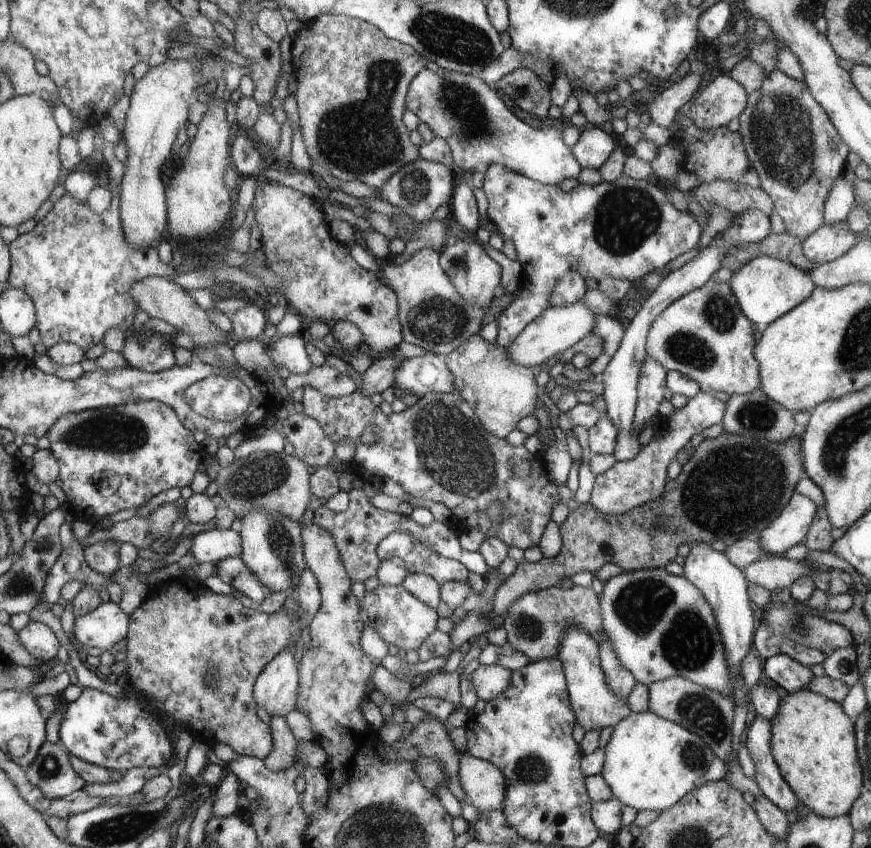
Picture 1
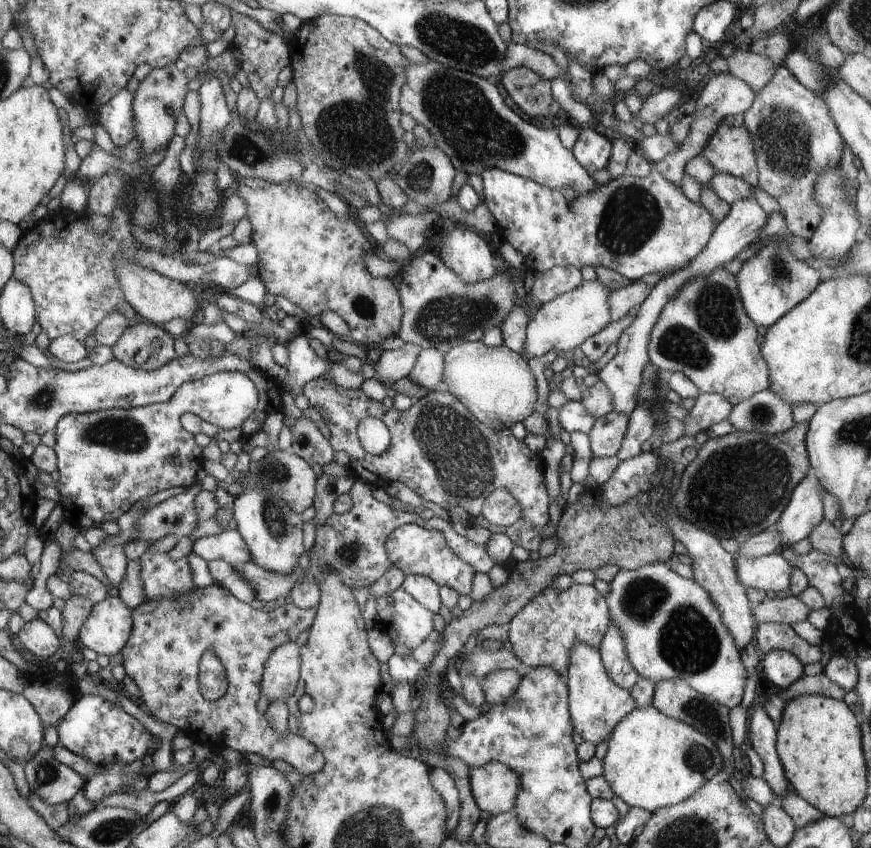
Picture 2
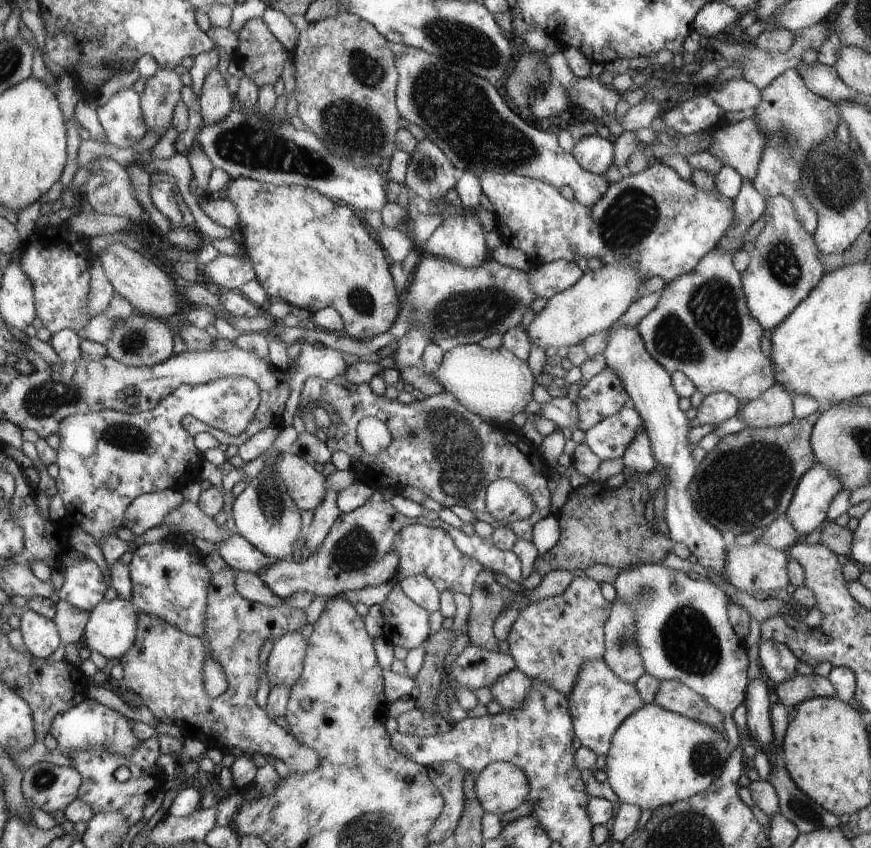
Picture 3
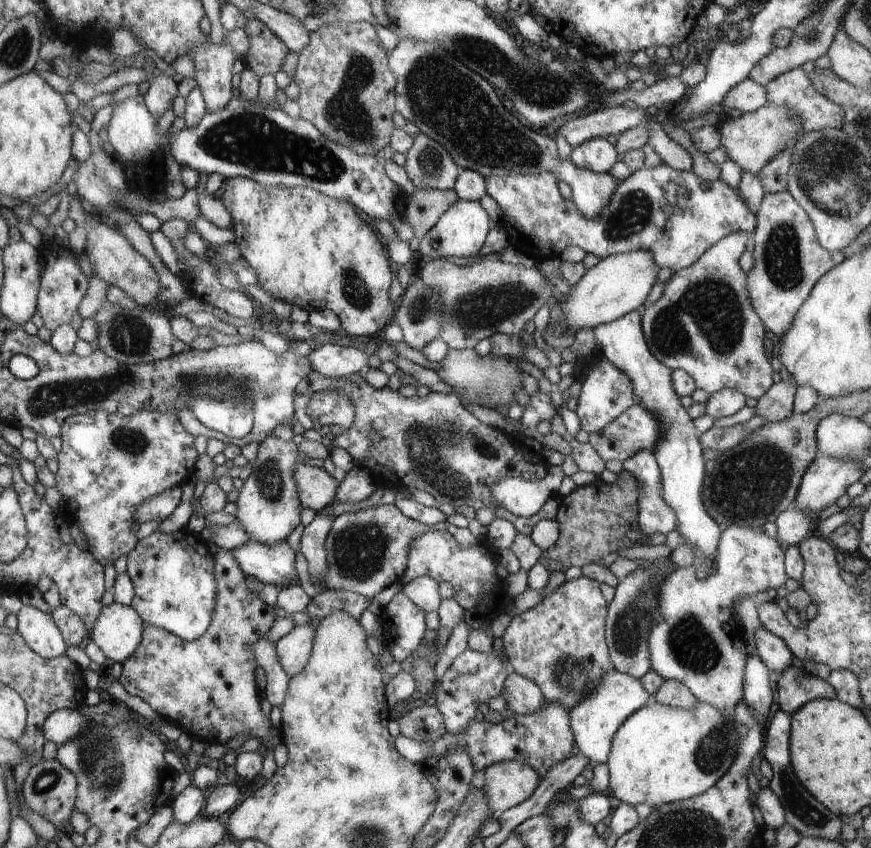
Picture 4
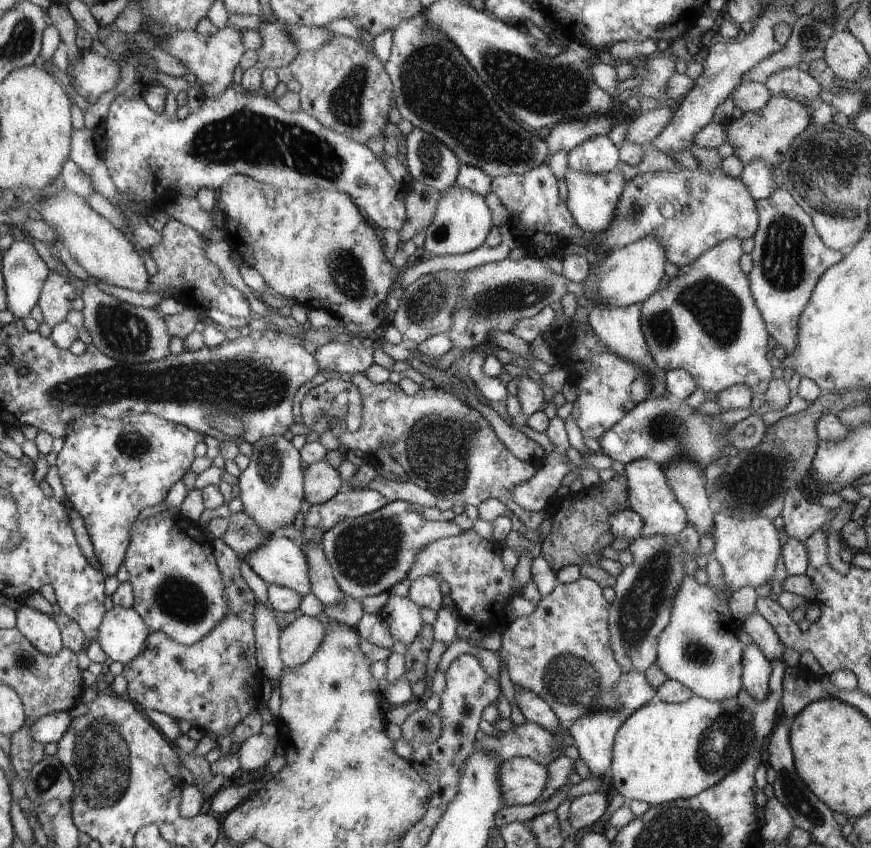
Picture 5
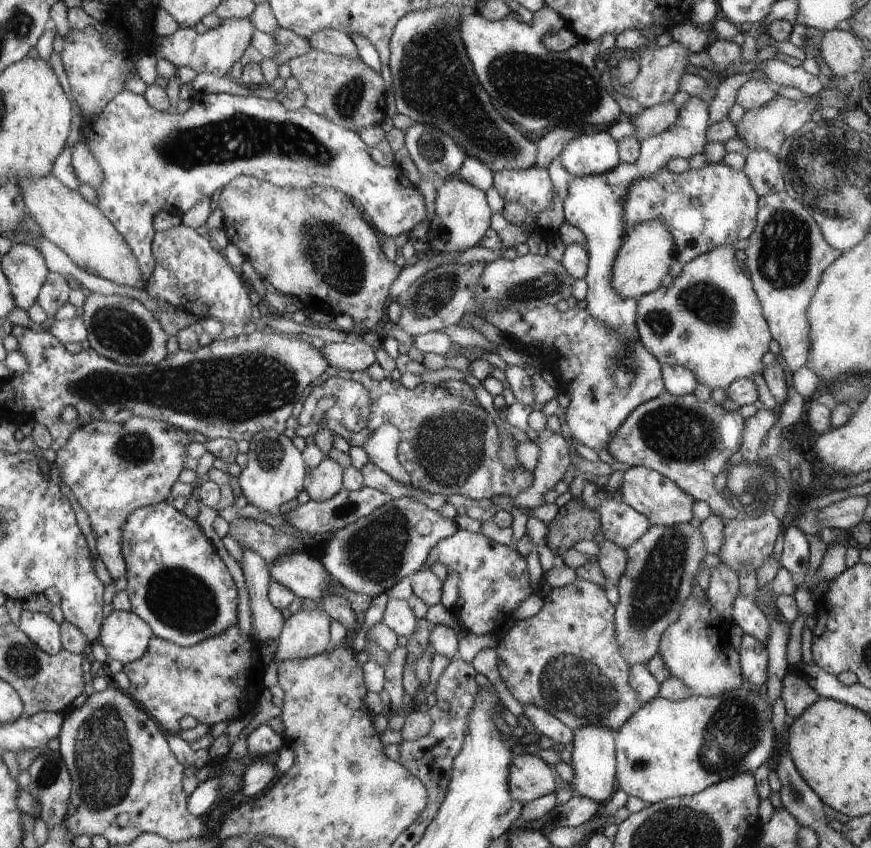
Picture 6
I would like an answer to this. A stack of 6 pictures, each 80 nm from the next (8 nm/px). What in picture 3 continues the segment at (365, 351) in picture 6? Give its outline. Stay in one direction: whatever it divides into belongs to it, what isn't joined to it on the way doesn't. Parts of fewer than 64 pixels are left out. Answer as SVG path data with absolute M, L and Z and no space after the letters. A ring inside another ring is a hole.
M302 341L298 356L291 360L286 370L289 379L287 386L291 391L281 426L290 426L293 417L298 414L298 400L301 398L301 390L307 378L331 379L342 376L348 370L351 365L344 362L343 355L343 352L330 347L317 347Z

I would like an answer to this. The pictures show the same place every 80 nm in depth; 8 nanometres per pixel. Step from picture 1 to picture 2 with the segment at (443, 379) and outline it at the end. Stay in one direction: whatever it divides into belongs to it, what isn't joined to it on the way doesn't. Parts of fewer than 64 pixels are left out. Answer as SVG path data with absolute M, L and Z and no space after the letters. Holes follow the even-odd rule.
M422 349L418 354L416 366L409 376L422 388L436 391L442 382L442 372L444 372L443 355L435 349Z

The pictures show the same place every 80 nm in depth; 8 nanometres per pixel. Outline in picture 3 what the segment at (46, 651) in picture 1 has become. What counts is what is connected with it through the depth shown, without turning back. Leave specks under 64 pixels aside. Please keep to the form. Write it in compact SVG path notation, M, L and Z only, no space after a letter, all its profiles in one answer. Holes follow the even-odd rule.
M26 610L20 618L19 630L27 651L40 660L45 660L52 655L52 652L56 652L56 648L60 646L57 624L31 610Z

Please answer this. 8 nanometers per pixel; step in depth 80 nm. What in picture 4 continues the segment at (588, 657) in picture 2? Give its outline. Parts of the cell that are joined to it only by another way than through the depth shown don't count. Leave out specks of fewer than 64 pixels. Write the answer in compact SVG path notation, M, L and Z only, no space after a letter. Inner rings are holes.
M616 669L607 672L593 691L582 697L573 708L569 708L572 732L579 751L589 758L593 766L606 763L611 751L611 740L618 727L634 714L634 711L640 710L651 700L652 697L639 679L618 672Z

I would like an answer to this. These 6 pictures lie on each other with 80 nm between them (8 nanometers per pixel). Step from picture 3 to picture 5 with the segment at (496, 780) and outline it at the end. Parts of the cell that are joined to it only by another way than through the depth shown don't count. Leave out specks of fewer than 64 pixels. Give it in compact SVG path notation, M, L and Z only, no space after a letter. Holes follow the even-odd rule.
M514 757L497 768L499 789L508 805L537 802L548 780L547 767L528 757Z

